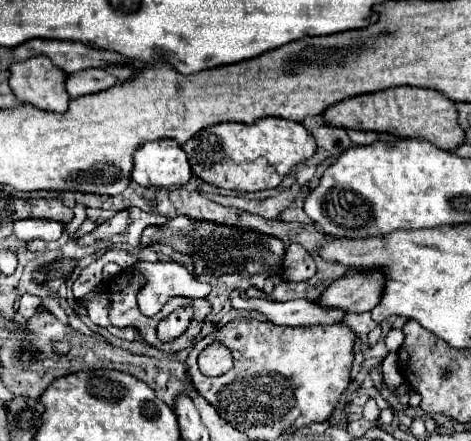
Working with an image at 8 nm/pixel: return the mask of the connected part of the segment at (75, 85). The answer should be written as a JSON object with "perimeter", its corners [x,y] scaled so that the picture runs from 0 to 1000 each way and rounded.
{"perimeter":[[[180,156],[180,161],[151,166],[142,175],[138,193],[146,220],[172,220],[172,215],[223,206],[223,202],[240,197],[244,188],[248,188],[248,179],[219,156]]]}

